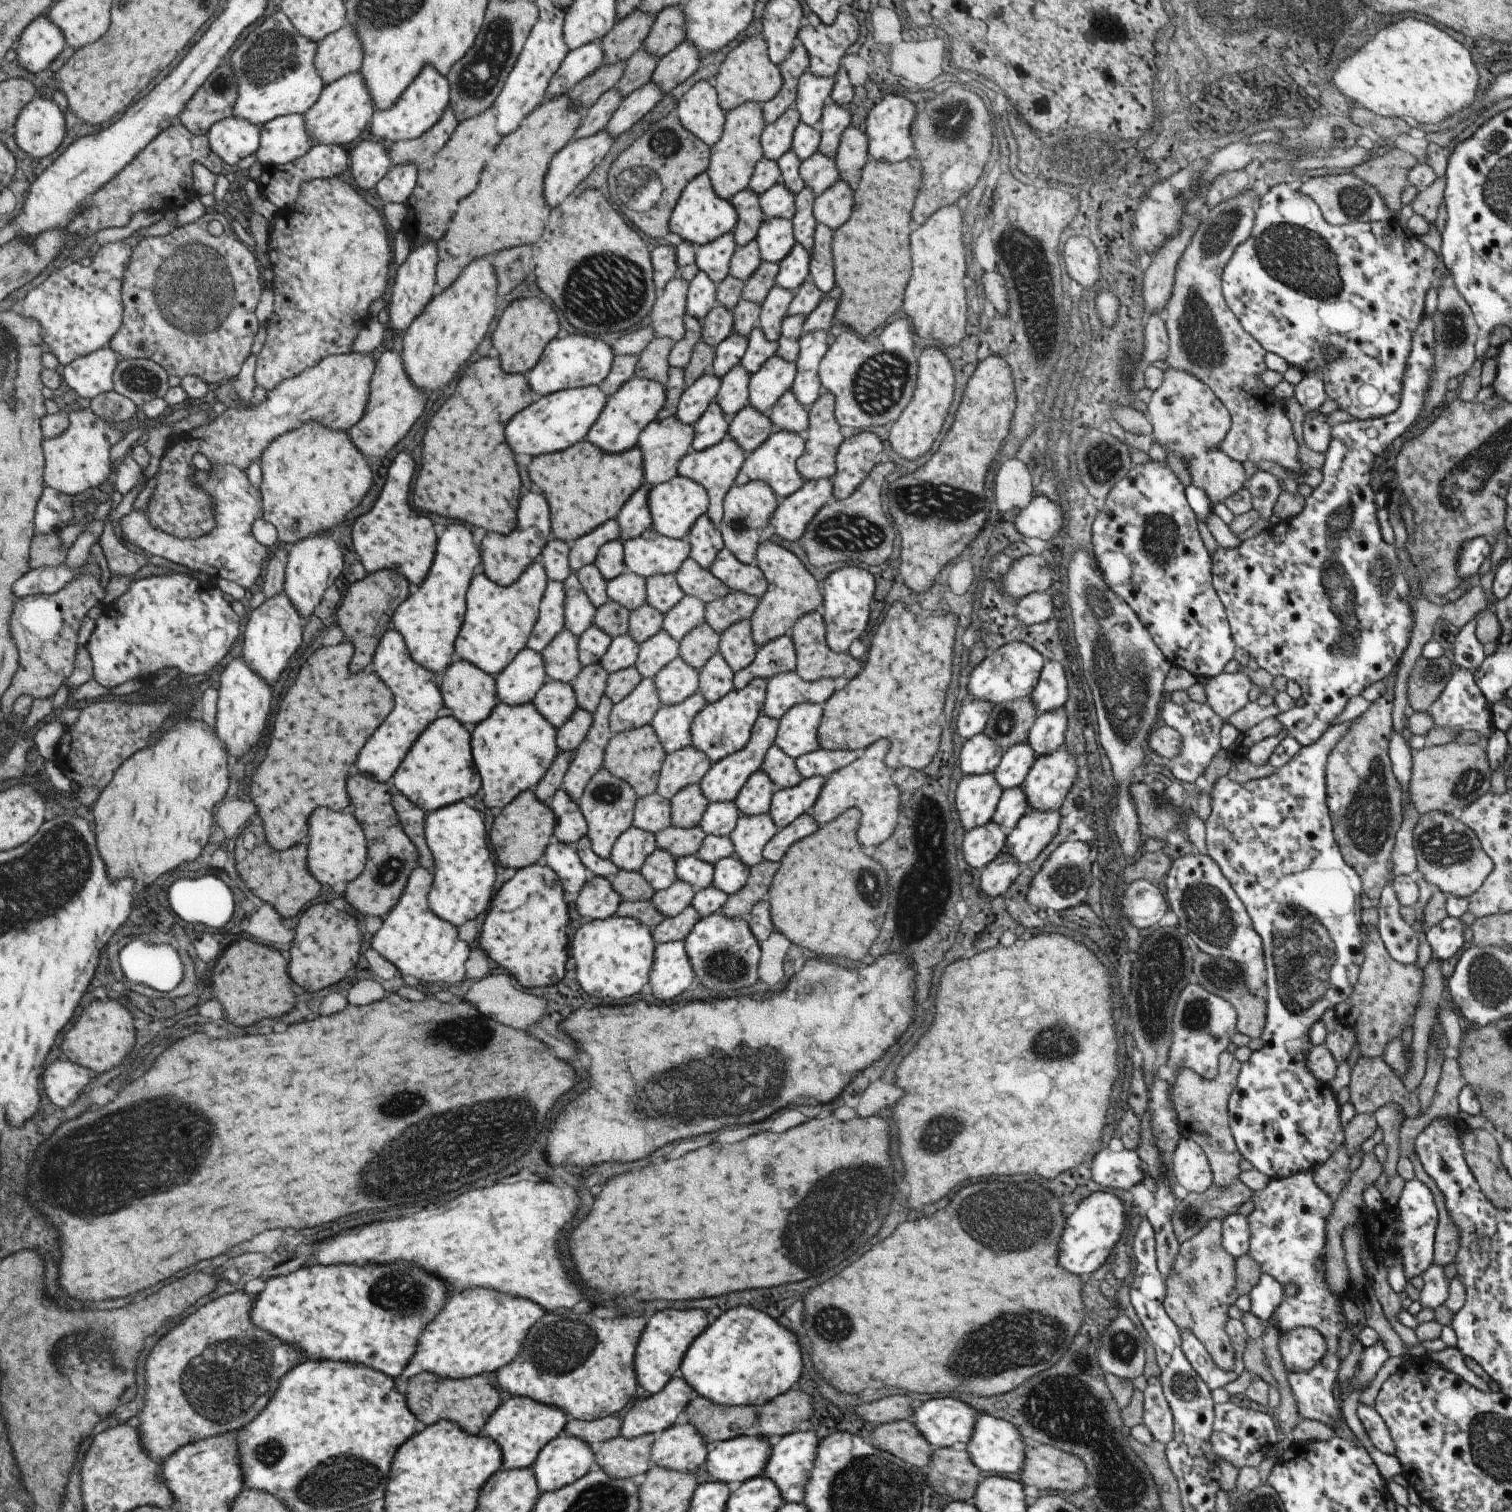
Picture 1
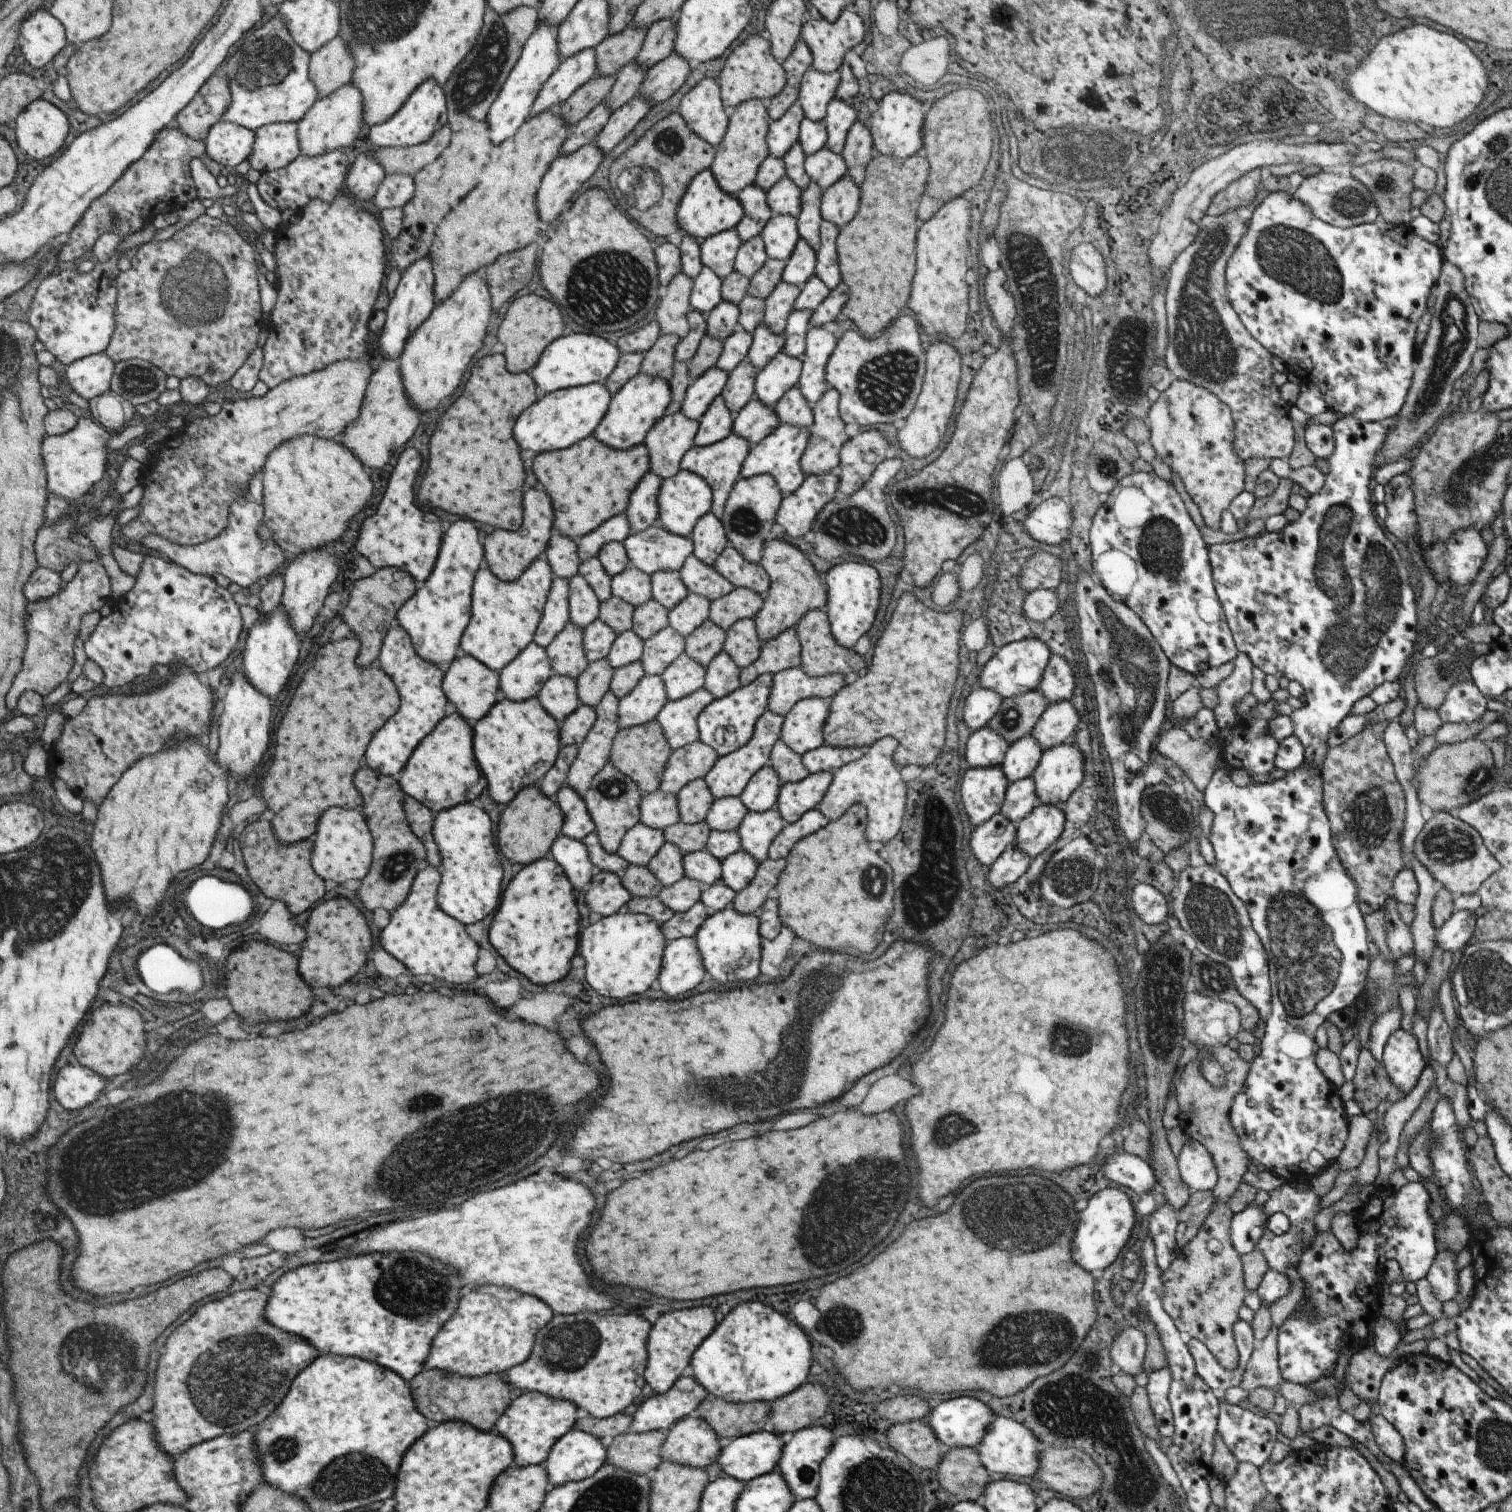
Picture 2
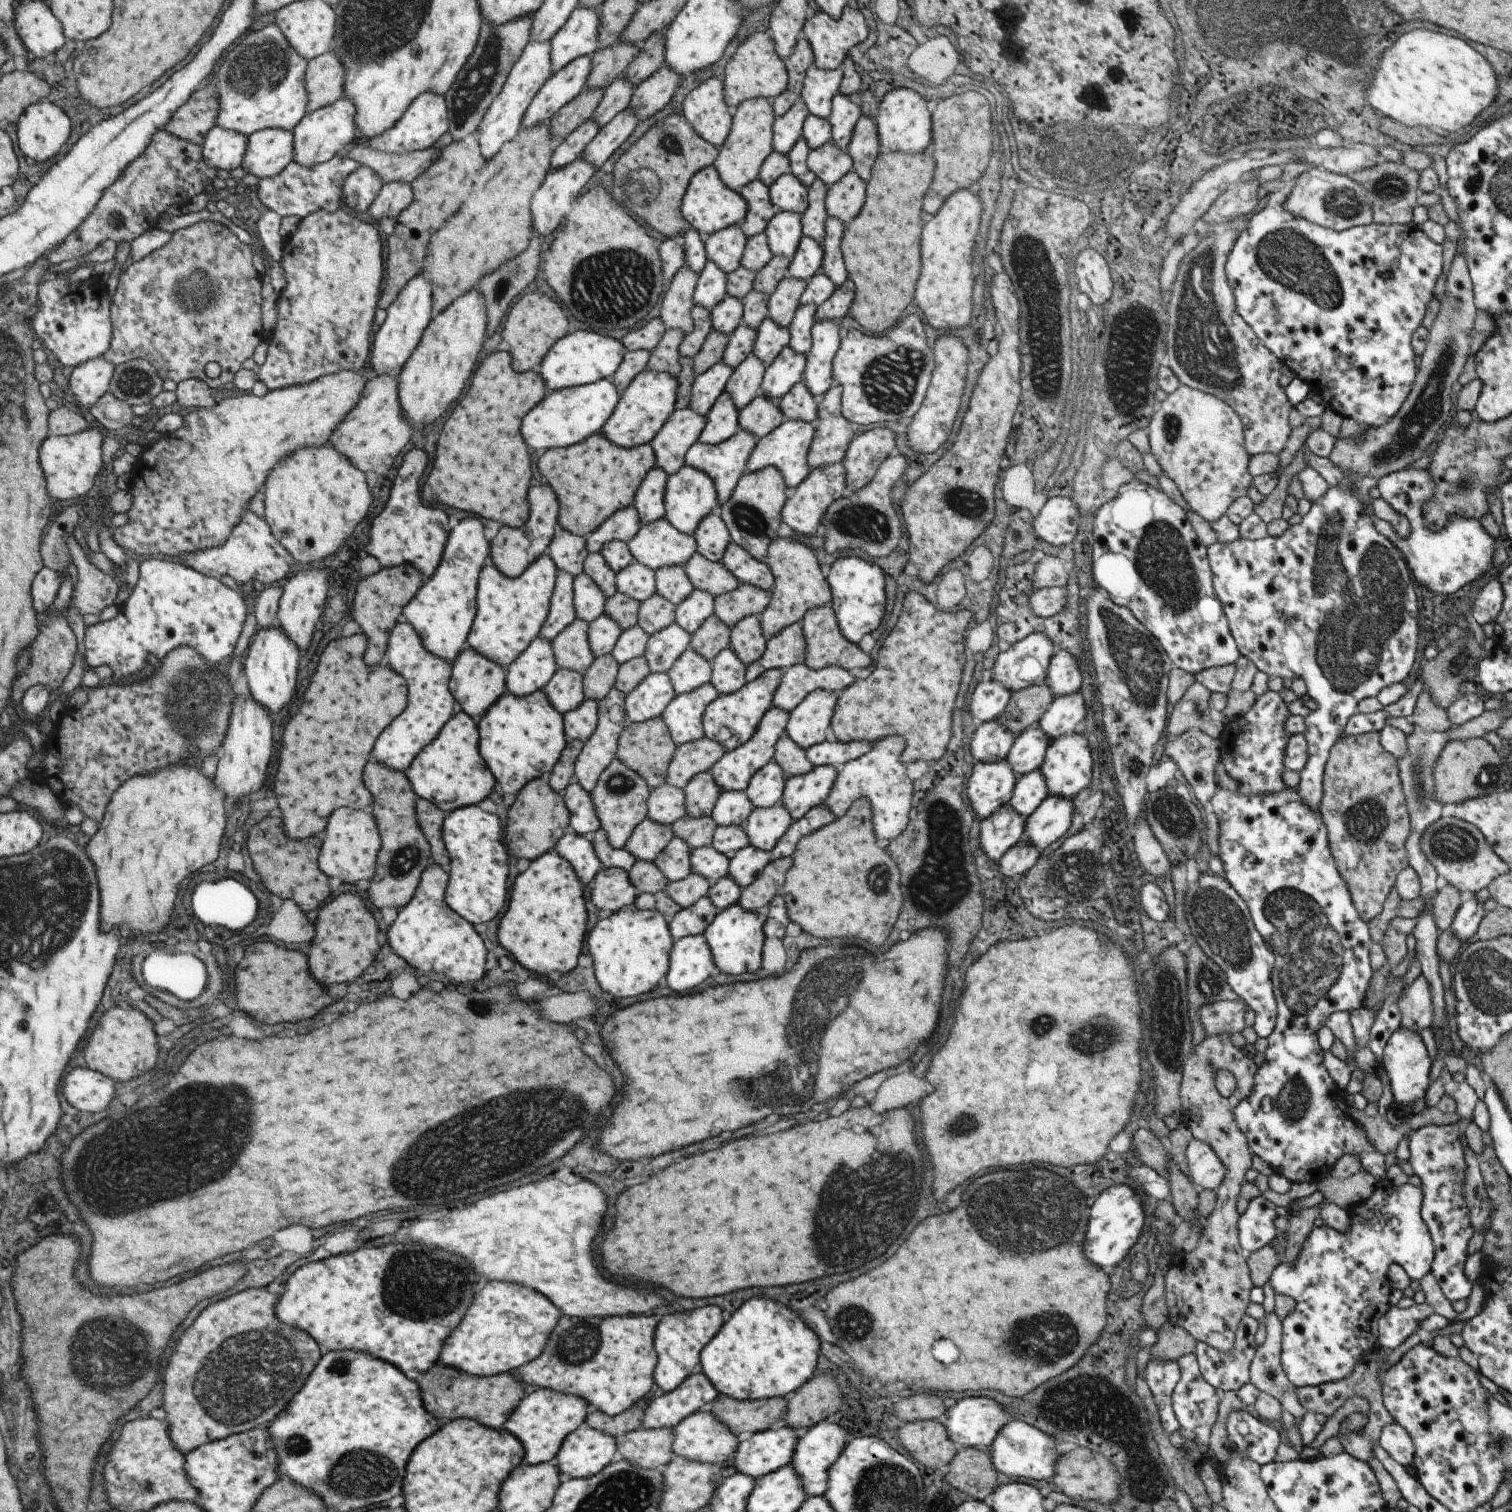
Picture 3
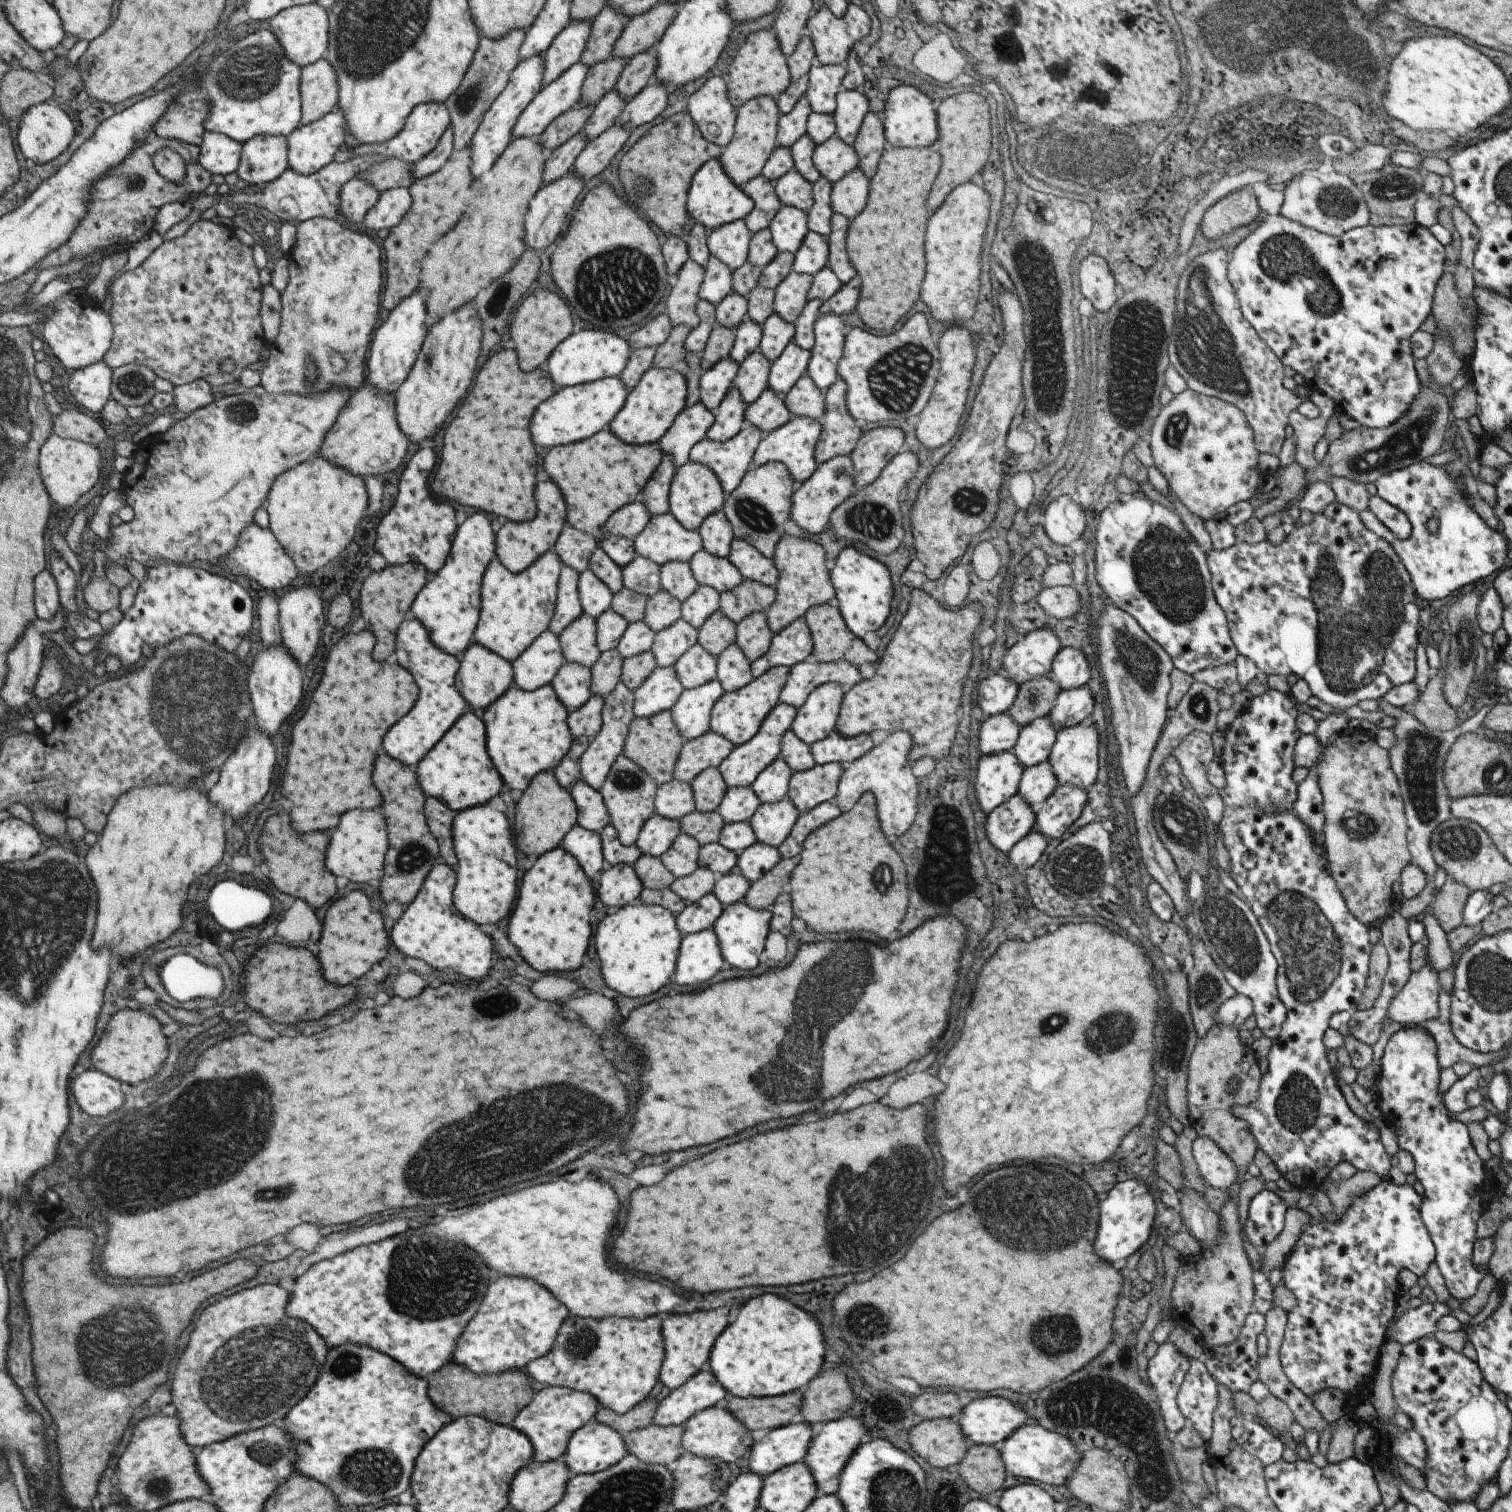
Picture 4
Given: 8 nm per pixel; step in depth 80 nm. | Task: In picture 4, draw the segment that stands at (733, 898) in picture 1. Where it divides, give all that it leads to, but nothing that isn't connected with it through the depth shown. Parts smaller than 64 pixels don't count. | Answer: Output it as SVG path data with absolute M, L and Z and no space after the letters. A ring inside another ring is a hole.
M798 855L790 859L779 859L773 868L749 885L743 902L754 909L766 909L771 906L777 895L786 890L790 874L799 862Z

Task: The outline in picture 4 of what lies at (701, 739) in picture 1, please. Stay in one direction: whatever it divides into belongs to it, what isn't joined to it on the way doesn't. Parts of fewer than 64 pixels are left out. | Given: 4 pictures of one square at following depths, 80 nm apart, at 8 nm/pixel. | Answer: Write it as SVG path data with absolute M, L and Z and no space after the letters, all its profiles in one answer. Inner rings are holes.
M781 665L770 668L740 689L723 692L711 709L710 730L729 739L735 747L753 738L759 730L761 721L779 702L780 692L788 677L789 669L790 667Z

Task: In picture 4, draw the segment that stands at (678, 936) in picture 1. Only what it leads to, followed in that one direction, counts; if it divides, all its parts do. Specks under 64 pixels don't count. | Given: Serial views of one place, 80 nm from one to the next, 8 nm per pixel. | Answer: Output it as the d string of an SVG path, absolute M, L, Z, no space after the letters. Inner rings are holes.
M711 892L702 896L694 903L689 903L679 913L674 915L677 930L685 936L687 933L699 932L709 928L723 910L719 899Z

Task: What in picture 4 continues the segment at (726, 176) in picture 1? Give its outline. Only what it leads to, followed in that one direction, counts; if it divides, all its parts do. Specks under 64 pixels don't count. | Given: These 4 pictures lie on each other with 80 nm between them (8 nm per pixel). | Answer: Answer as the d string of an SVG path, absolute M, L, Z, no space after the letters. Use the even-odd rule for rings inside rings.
M767 95L749 99L736 108L734 133L728 145L721 150L717 160L739 188L742 188L749 179L760 174L769 155L777 147L776 124L780 115L775 99Z

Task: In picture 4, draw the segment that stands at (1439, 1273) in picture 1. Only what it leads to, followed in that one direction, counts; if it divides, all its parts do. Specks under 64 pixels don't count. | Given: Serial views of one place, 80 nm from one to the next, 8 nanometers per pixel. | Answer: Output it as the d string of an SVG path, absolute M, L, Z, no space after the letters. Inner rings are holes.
M1408 1024L1396 1030L1387 1040L1381 1056L1380 1073L1374 1084L1374 1099L1380 1114L1389 1121L1396 1140L1390 1145L1393 1150L1407 1151L1414 1162L1416 1180L1421 1183L1424 1190L1419 1214L1424 1227L1434 1244L1435 1256L1433 1261L1437 1265L1444 1280L1447 1292L1453 1298L1468 1299L1475 1294L1479 1281L1490 1273L1487 1264L1474 1265L1472 1261L1473 1245L1475 1239L1475 1221L1483 1212L1481 1200L1485 1200L1485 1192L1481 1190L1485 1178L1490 1175L1484 1170L1484 1163L1477 1156L1473 1148L1468 1128L1453 1118L1444 1105L1444 1096L1437 1089L1440 1066L1436 1057L1436 1042L1432 1034L1421 1025Z

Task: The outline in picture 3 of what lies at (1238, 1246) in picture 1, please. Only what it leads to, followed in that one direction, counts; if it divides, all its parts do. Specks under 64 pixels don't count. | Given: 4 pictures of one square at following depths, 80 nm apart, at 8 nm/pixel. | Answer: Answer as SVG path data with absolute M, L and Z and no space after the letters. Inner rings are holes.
M1261 1193L1249 1201L1245 1212L1240 1214L1237 1221L1238 1243L1246 1254L1269 1244L1279 1234L1273 1222L1280 1212L1282 1211Z

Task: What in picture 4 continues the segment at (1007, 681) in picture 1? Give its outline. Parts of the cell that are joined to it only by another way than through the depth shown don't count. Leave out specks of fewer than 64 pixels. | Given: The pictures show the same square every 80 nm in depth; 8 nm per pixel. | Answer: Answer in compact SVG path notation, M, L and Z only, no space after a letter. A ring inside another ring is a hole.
M1049 627L1032 630L1006 649L1000 670L1007 673L1018 686L1022 682L1048 676L1051 663L1061 647L1059 639Z

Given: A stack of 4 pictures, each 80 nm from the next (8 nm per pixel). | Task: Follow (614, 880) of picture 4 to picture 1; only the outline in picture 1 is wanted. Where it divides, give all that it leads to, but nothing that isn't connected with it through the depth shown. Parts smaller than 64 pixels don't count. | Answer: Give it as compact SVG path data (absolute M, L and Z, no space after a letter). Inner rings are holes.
M591 875L579 889L575 909L583 918L604 919L615 914L621 900L610 881Z

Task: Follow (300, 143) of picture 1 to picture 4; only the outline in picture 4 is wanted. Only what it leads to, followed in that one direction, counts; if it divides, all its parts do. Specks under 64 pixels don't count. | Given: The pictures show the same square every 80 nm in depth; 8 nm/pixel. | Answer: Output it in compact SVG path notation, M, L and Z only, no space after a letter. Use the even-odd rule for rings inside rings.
M259 135L244 144L237 176L251 184L277 180L289 166L288 137Z

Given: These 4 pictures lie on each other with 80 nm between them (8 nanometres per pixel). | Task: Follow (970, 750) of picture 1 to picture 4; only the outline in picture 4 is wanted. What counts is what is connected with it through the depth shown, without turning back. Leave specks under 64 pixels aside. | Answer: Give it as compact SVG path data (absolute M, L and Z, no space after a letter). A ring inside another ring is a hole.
M1005 712L982 719L977 740L983 755L1010 751L1015 744L1020 726Z

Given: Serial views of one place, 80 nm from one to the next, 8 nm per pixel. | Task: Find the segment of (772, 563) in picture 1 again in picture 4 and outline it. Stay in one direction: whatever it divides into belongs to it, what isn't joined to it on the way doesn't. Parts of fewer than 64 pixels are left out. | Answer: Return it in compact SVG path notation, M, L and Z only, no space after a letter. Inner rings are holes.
M784 534L774 548L772 561L778 570L778 579L773 602L765 612L772 634L784 629L805 611L815 605L822 605L834 597L834 588L829 571L825 567L825 551L818 542Z

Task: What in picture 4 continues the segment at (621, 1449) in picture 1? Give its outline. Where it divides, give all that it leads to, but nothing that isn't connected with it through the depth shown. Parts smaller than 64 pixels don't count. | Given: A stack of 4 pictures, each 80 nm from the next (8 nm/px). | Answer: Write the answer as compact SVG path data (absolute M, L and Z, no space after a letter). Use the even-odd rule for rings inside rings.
M651 1423L642 1429L635 1429L628 1432L623 1438L628 1454L634 1454L644 1463L670 1467L682 1452L680 1438L683 1431L684 1428L682 1425L667 1425L662 1427Z

